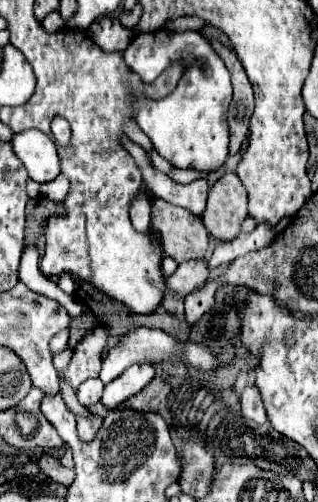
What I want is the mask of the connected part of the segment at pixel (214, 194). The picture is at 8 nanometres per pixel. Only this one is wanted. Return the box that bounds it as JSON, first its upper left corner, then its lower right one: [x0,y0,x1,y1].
[202,173,246,241]

